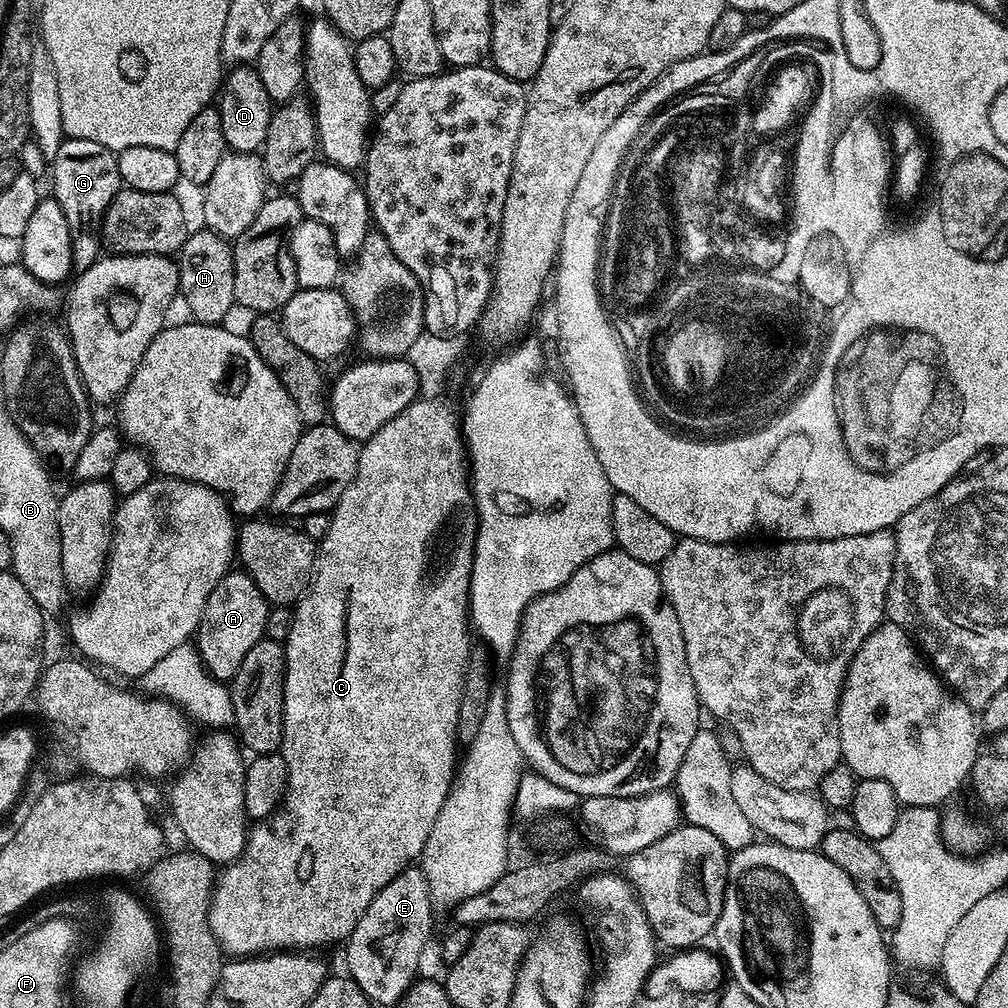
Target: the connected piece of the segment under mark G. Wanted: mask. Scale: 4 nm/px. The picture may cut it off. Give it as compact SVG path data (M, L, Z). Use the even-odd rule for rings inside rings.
M65 138L61 142L56 156L50 160L50 167L52 166L52 188L56 191L53 192L54 198L62 206L62 214L66 214L66 222L70 226L72 266L77 273L86 271L102 255L102 225L104 223L104 215L110 206L110 202L122 187L116 157L117 153L111 152L106 146L98 146L98 142Z

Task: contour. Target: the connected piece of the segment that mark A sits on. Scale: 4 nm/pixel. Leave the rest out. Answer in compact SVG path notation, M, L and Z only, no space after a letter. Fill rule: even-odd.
M230 570L214 586L214 594L206 602L204 618L200 622L200 627L196 629L194 637L194 647L200 654L200 660L208 673L215 680L230 682L238 674L238 666L242 666L242 658L246 658L246 653L252 649L259 640L265 639L264 627L268 617L269 603L264 599L264 595L254 586L252 579L242 570Z

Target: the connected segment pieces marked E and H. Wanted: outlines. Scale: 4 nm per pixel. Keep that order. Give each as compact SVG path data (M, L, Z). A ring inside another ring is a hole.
M409 866L399 872L370 902L366 914L358 918L358 926L348 935L347 975L366 995L373 998L399 998L417 979L420 959L432 932L432 895L423 871Z
M205 228L189 233L179 254L179 280L182 300L186 302L191 316L197 323L220 324L231 308L235 307L233 256L231 243Z

